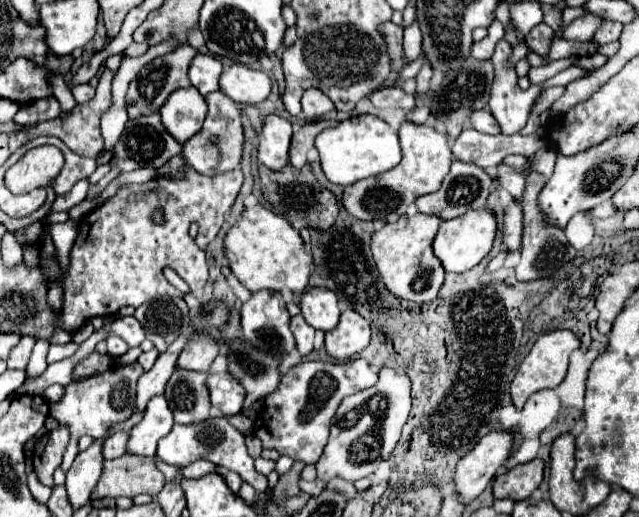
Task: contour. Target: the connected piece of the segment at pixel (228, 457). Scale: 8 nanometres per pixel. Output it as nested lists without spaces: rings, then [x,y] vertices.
[[[209,417],[205,423],[195,423],[195,425],[175,425],[167,437],[159,441],[157,447],[157,457],[161,457],[169,465],[189,465],[199,459],[207,459],[215,463],[217,467],[225,467],[229,471],[235,471],[241,475],[245,483],[255,487],[257,493],[267,489],[267,477],[259,475],[253,467],[253,459],[247,453],[243,433],[239,433],[225,417]]]

